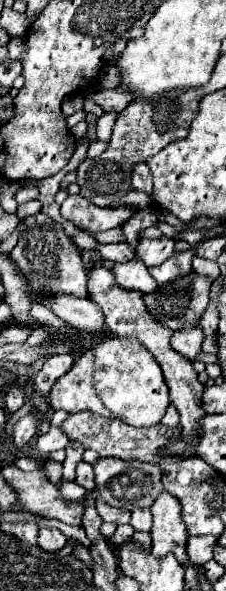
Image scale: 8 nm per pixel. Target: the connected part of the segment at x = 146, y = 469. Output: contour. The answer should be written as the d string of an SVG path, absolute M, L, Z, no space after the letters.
M100 459L94 465L96 473L96 489L100 491L102 499L110 507L118 509L150 509L156 501L156 497L164 491L162 487L162 471L154 463L142 463L142 461L122 461L122 459Z

